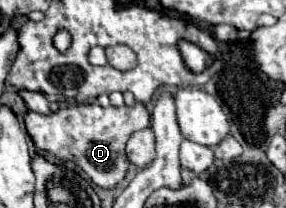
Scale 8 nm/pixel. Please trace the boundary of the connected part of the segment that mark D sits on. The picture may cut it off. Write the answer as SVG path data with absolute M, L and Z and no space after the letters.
M136 102L134 106L108 106L108 108L102 108L98 104L74 104L74 106L64 106L60 108L60 118L54 118L54 114L38 114L38 112L32 112L28 110L24 114L24 126L36 146L36 150L46 150L50 154L54 154L56 158L62 158L62 160L70 160L74 162L76 166L80 166L96 186L100 188L116 188L116 184L120 184L130 168L130 162L128 162L128 156L126 156L126 142L128 138L136 132L136 130L142 130L150 124L150 114L146 110L144 104Z

